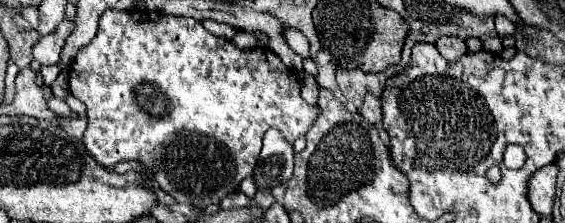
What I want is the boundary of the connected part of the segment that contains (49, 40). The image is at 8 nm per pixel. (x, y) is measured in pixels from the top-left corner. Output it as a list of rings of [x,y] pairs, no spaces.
[[[70,20],[62,22],[54,34],[48,34],[48,36],[40,36],[38,42],[34,44],[32,48],[32,56],[36,62],[40,64],[58,64],[60,60],[60,50],[64,46],[64,40],[66,36],[72,32],[74,24]]]

